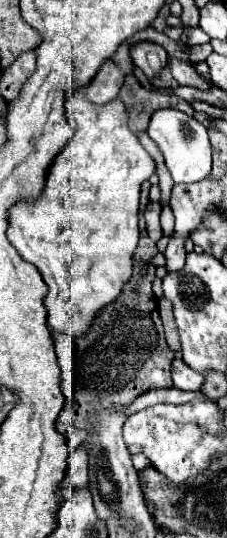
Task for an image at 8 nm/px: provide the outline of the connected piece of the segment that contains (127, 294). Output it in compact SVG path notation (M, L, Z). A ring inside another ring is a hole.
M145 225L141 227L141 241L133 255L133 277L127 283L127 291L121 291L119 297L103 307L103 323L97 323L97 315L89 327L89 331L81 337L67 337L57 331L53 331L55 351L61 367L61 389L67 397L67 405L61 413L65 419L69 419L69 411L75 403L75 417L73 425L79 429L85 429L85 421L89 413L95 413L97 409L113 409L121 405L129 405L139 395L151 391L151 389L167 389L173 387L171 381L171 361L173 351L165 343L163 325L157 313L157 299L151 291L151 283L155 279L155 267L151 265L151 259L159 253L155 241L149 239ZM143 265L149 265L147 277L141 279L139 293L133 293L135 285L139 283L139 273ZM109 313L109 317L107 317ZM75 343L75 349L73 349ZM71 365L73 365L73 401L71 401Z

